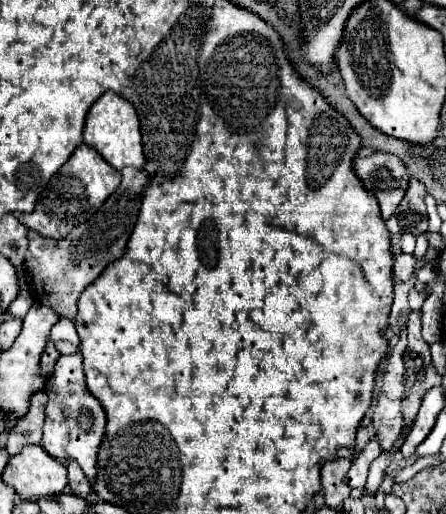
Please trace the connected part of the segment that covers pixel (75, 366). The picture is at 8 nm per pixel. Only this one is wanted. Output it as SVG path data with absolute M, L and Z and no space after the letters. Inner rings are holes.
M80 351L74 355L60 355L54 367L52 377L46 381L44 393L48 395L46 403L46 423L42 447L56 459L76 459L82 471L94 479L98 477L98 449L102 445L106 433L106 411L100 401L88 391L82 371L82 355Z

